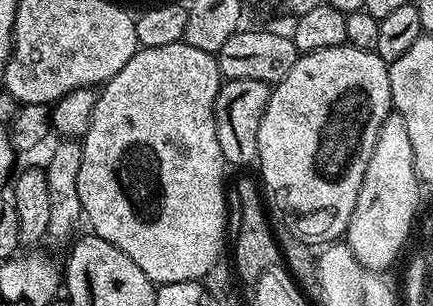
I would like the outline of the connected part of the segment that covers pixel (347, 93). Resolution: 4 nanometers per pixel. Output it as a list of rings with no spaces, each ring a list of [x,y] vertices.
[[[347,44],[336,48],[320,48],[316,52],[308,52],[307,54],[299,53],[296,64],[292,64],[288,76],[280,79],[271,89],[270,99],[266,105],[264,116],[260,120],[260,132],[258,133],[256,167],[258,166],[259,172],[262,173],[260,186],[264,191],[269,213],[273,215],[277,225],[283,231],[306,244],[315,244],[314,242],[330,244],[345,235],[352,212],[356,208],[356,196],[360,196],[360,184],[364,180],[364,168],[368,168],[368,160],[376,148],[376,136],[380,136],[380,128],[384,124],[386,117],[391,113],[390,67],[375,51],[356,48]]]

